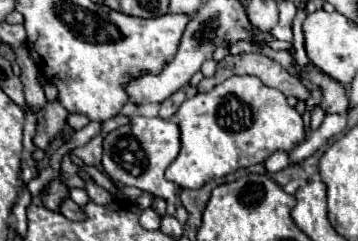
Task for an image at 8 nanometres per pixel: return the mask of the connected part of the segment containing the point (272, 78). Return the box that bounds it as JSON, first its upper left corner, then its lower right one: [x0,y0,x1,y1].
[198,54,310,100]

